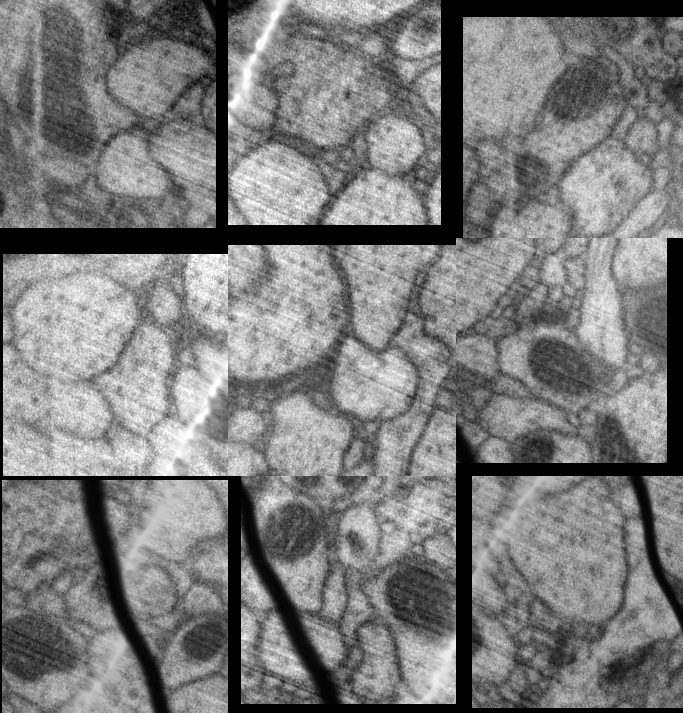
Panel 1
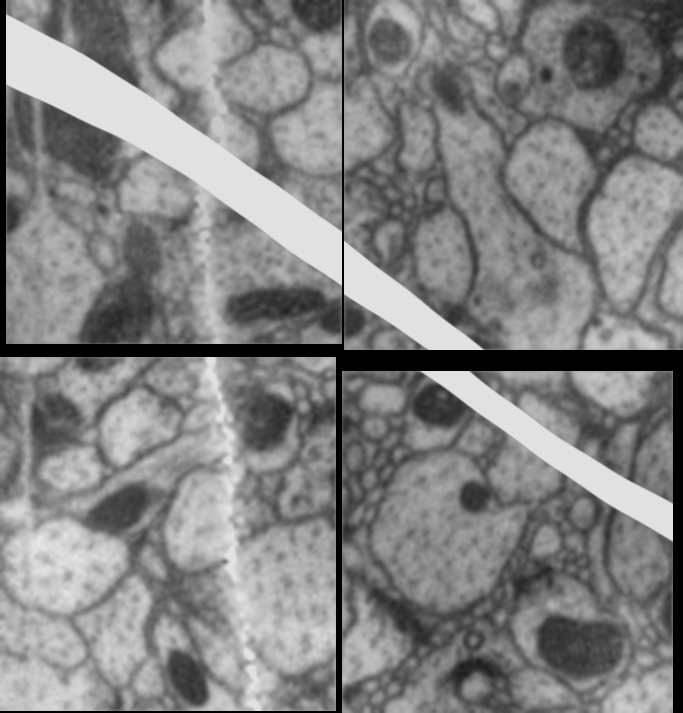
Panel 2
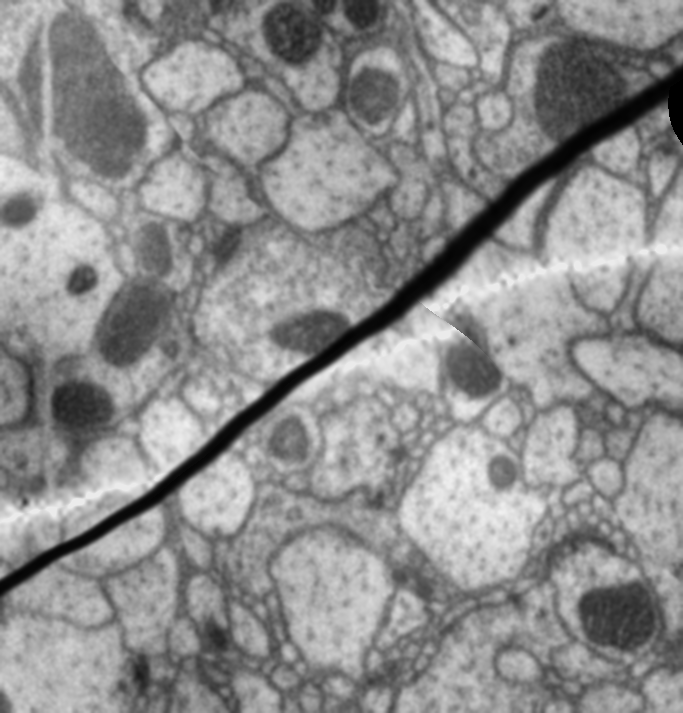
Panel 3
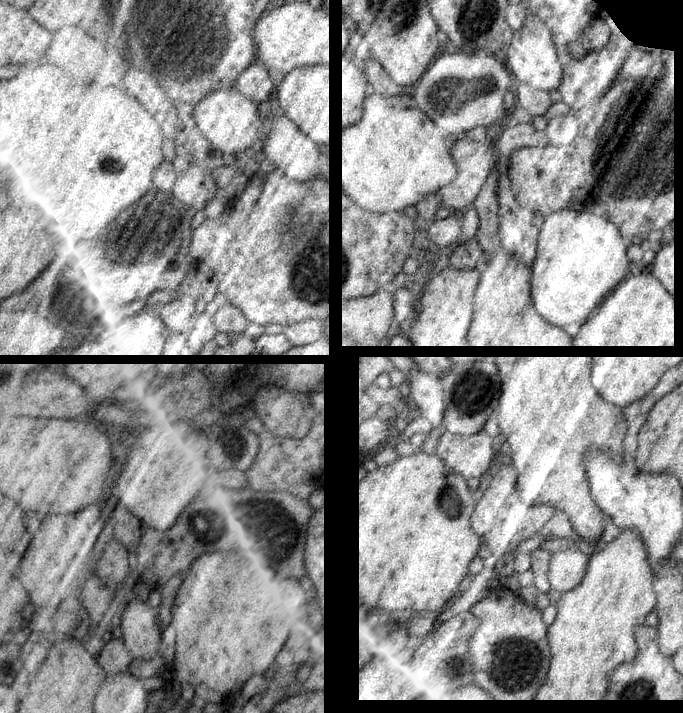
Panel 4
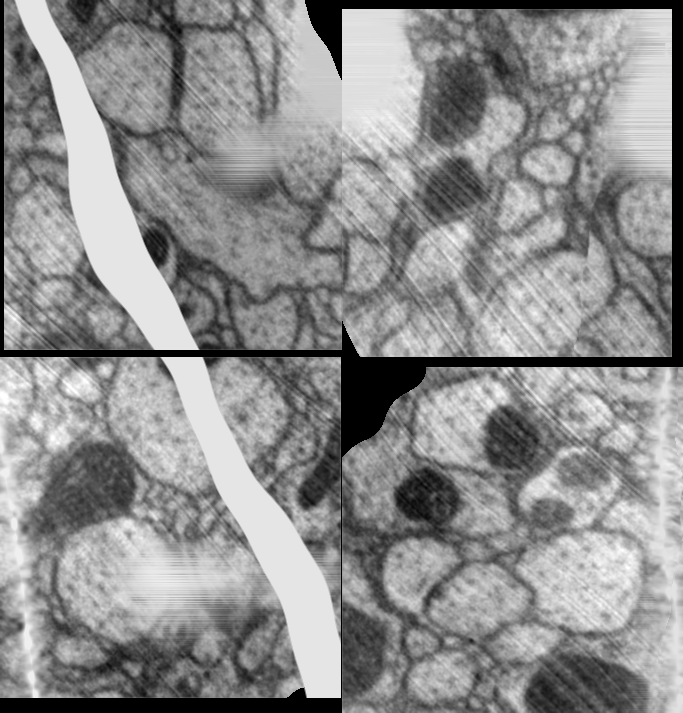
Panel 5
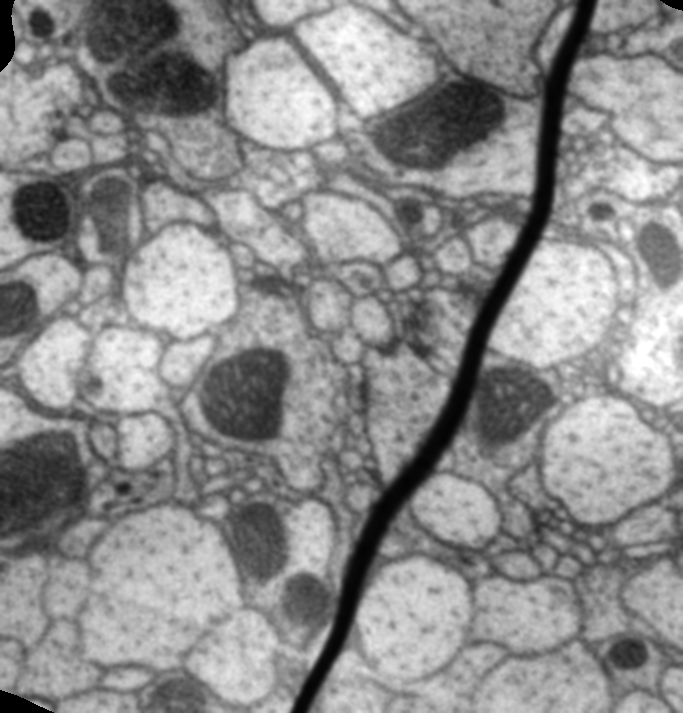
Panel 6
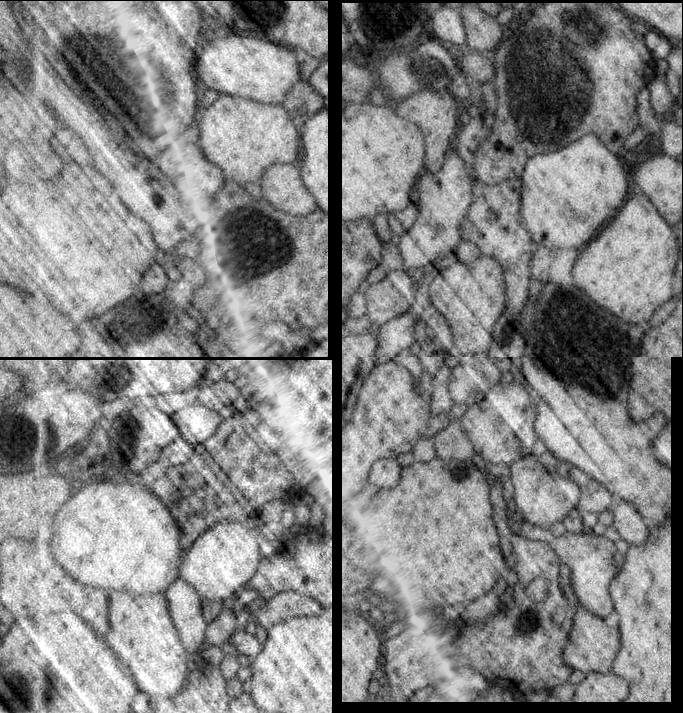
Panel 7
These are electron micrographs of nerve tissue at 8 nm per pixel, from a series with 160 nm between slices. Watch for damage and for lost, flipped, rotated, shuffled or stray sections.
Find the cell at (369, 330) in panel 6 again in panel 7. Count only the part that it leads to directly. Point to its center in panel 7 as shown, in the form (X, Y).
(399, 334)

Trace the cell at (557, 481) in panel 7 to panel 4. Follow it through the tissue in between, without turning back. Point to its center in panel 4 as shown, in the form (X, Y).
(502, 519)

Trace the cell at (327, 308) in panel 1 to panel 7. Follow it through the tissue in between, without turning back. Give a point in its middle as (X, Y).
(567, 194)

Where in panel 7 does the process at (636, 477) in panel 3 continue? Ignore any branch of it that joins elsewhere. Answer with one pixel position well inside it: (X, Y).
(660, 592)

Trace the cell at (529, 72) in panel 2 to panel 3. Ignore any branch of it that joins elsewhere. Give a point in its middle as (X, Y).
(496, 109)

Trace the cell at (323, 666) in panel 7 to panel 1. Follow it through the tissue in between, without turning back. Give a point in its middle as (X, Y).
(572, 548)

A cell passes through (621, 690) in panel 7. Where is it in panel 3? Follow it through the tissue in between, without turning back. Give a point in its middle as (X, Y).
(604, 708)

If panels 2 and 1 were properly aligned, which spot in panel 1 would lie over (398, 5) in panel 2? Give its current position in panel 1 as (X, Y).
(378, 521)

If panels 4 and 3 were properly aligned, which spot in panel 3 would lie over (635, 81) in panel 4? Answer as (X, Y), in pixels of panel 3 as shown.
(545, 26)

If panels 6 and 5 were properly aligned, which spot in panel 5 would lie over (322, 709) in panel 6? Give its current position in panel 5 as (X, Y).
(417, 311)

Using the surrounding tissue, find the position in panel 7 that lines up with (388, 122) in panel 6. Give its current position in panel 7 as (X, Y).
(574, 297)

